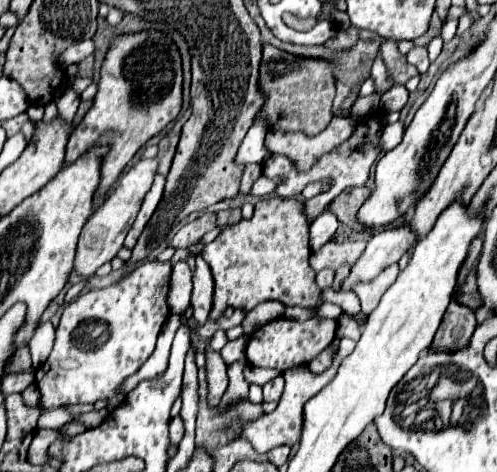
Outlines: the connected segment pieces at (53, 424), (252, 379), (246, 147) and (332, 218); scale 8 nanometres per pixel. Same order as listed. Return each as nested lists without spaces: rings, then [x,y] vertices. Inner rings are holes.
[[[52,410],[52,412],[44,412],[40,416],[40,428],[52,428],[52,430],[58,430],[70,422],[74,422],[76,416],[70,414],[68,410]]]
[[[246,366],[246,370],[244,370],[244,374],[246,374],[246,380],[250,382],[250,384],[260,384],[260,386],[264,386],[266,382],[270,382],[270,380],[274,380],[280,372],[278,370],[268,370],[268,368],[254,368],[254,366]]]
[[[262,116],[260,120],[256,120],[252,124],[252,128],[248,130],[240,150],[238,150],[238,156],[236,156],[236,162],[238,164],[266,164],[266,160],[270,158],[270,152],[266,150],[264,146],[264,136],[266,136],[268,128],[266,128],[266,118]]]
[[[326,210],[310,225],[309,244],[314,252],[321,248],[336,233],[338,219],[331,210]]]

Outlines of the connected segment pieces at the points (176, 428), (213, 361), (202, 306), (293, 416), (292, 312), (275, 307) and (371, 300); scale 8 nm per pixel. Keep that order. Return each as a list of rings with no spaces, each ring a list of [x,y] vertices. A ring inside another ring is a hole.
[[[176,416],[172,422],[170,422],[170,442],[172,444],[178,444],[182,440],[182,434],[184,434],[184,424],[182,424],[182,418]]]
[[[210,338],[206,340],[206,382],[208,382],[208,406],[214,408],[220,404],[220,398],[224,396],[228,388],[228,376],[226,376],[226,364],[220,358],[218,352],[212,350]]]
[[[196,256],[196,272],[194,272],[194,290],[192,290],[192,308],[194,308],[194,320],[198,324],[204,324],[208,320],[208,314],[212,310],[212,272],[210,266],[202,260],[202,256]]]
[[[340,338],[338,354],[334,356],[334,364],[332,364],[326,372],[322,372],[322,374],[310,372],[308,366],[298,366],[298,368],[286,370],[286,372],[284,372],[286,388],[284,388],[284,394],[282,394],[282,398],[280,398],[278,408],[276,408],[274,412],[270,412],[270,414],[264,414],[262,418],[258,418],[258,420],[254,420],[254,422],[246,422],[246,424],[242,426],[240,436],[248,438],[248,440],[252,442],[252,446],[256,448],[256,452],[260,452],[260,454],[264,454],[264,452],[268,452],[268,450],[272,450],[272,448],[276,448],[276,446],[282,446],[282,444],[294,446],[294,444],[298,442],[298,436],[302,434],[302,408],[304,408],[306,400],[310,400],[312,396],[316,396],[316,394],[334,378],[334,374],[336,374],[336,370],[338,370],[338,364],[342,362],[342,358],[346,358],[346,356],[354,350],[354,346],[356,346],[354,340],[350,340],[350,338]]]
[[[286,306],[285,307],[285,316],[287,318],[291,318],[291,319],[302,322],[302,321],[306,321],[306,320],[312,318],[313,313],[306,308],[300,308],[297,306],[295,306],[295,307]]]
[[[262,302],[256,308],[252,308],[244,320],[242,320],[242,328],[244,328],[244,336],[251,335],[256,328],[264,326],[270,320],[282,318],[284,316],[284,306],[280,302]]]
[[[396,262],[396,264],[390,264],[388,268],[384,268],[384,270],[378,274],[378,278],[374,278],[374,280],[370,280],[370,282],[358,282],[358,284],[352,288],[352,292],[356,292],[356,296],[358,296],[360,302],[362,302],[364,314],[370,314],[370,312],[378,306],[382,294],[384,294],[384,292],[394,284],[394,280],[398,278],[398,272],[400,272],[400,266],[398,266],[398,262]]]

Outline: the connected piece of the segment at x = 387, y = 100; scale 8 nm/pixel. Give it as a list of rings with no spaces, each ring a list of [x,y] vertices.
[[[394,86],[382,96],[382,110],[384,112],[398,112],[408,102],[408,90],[404,86]]]

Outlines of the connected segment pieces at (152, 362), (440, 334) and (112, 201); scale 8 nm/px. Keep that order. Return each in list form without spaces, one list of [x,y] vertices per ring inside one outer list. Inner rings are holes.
[[[172,314],[168,318],[166,326],[162,328],[160,336],[158,336],[158,344],[156,344],[156,350],[152,352],[150,360],[146,360],[146,364],[136,374],[128,377],[123,382],[121,390],[124,394],[128,394],[142,380],[156,378],[156,376],[160,376],[166,370],[166,366],[168,366],[168,354],[170,354],[170,344],[172,344],[172,338],[174,338],[174,334],[176,334],[178,328],[180,328],[180,316]]]
[[[452,300],[442,318],[442,324],[434,336],[432,346],[440,348],[440,350],[454,348],[454,346],[462,348],[470,342],[470,336],[474,334],[476,326],[478,324],[476,324],[474,312],[470,312],[470,308],[464,308],[460,304],[456,304],[456,300]]]
[[[158,156],[150,158],[150,160],[140,160],[138,164],[134,164],[118,182],[116,190],[112,194],[108,194],[98,208],[94,210],[94,214],[90,216],[90,220],[86,222],[82,234],[80,234],[80,242],[78,242],[78,250],[76,250],[76,260],[74,260],[74,270],[80,272],[82,276],[92,276],[102,264],[110,262],[118,250],[124,244],[126,232],[130,230],[130,224],[134,224],[138,208],[142,206],[144,196],[148,194],[148,190],[152,188],[154,176],[158,172]]]

